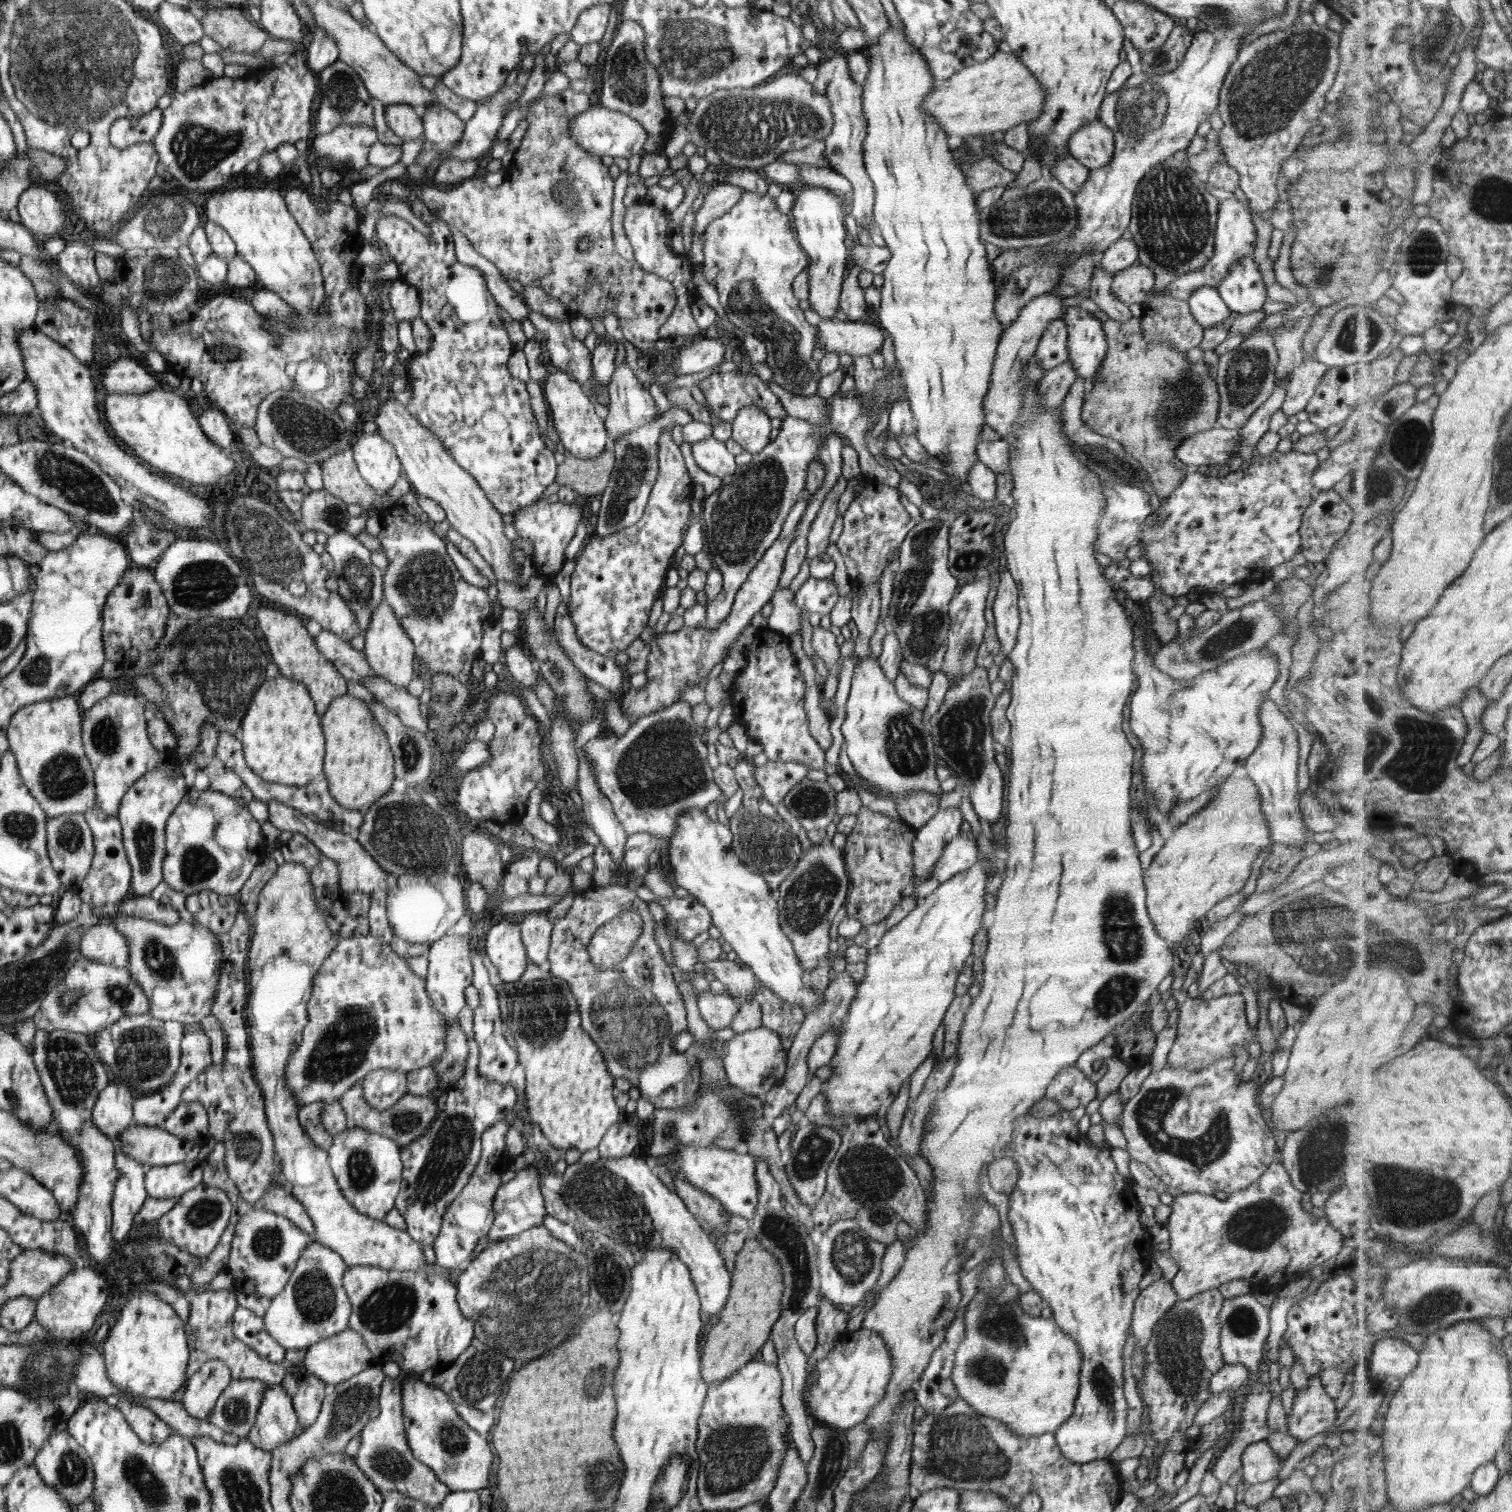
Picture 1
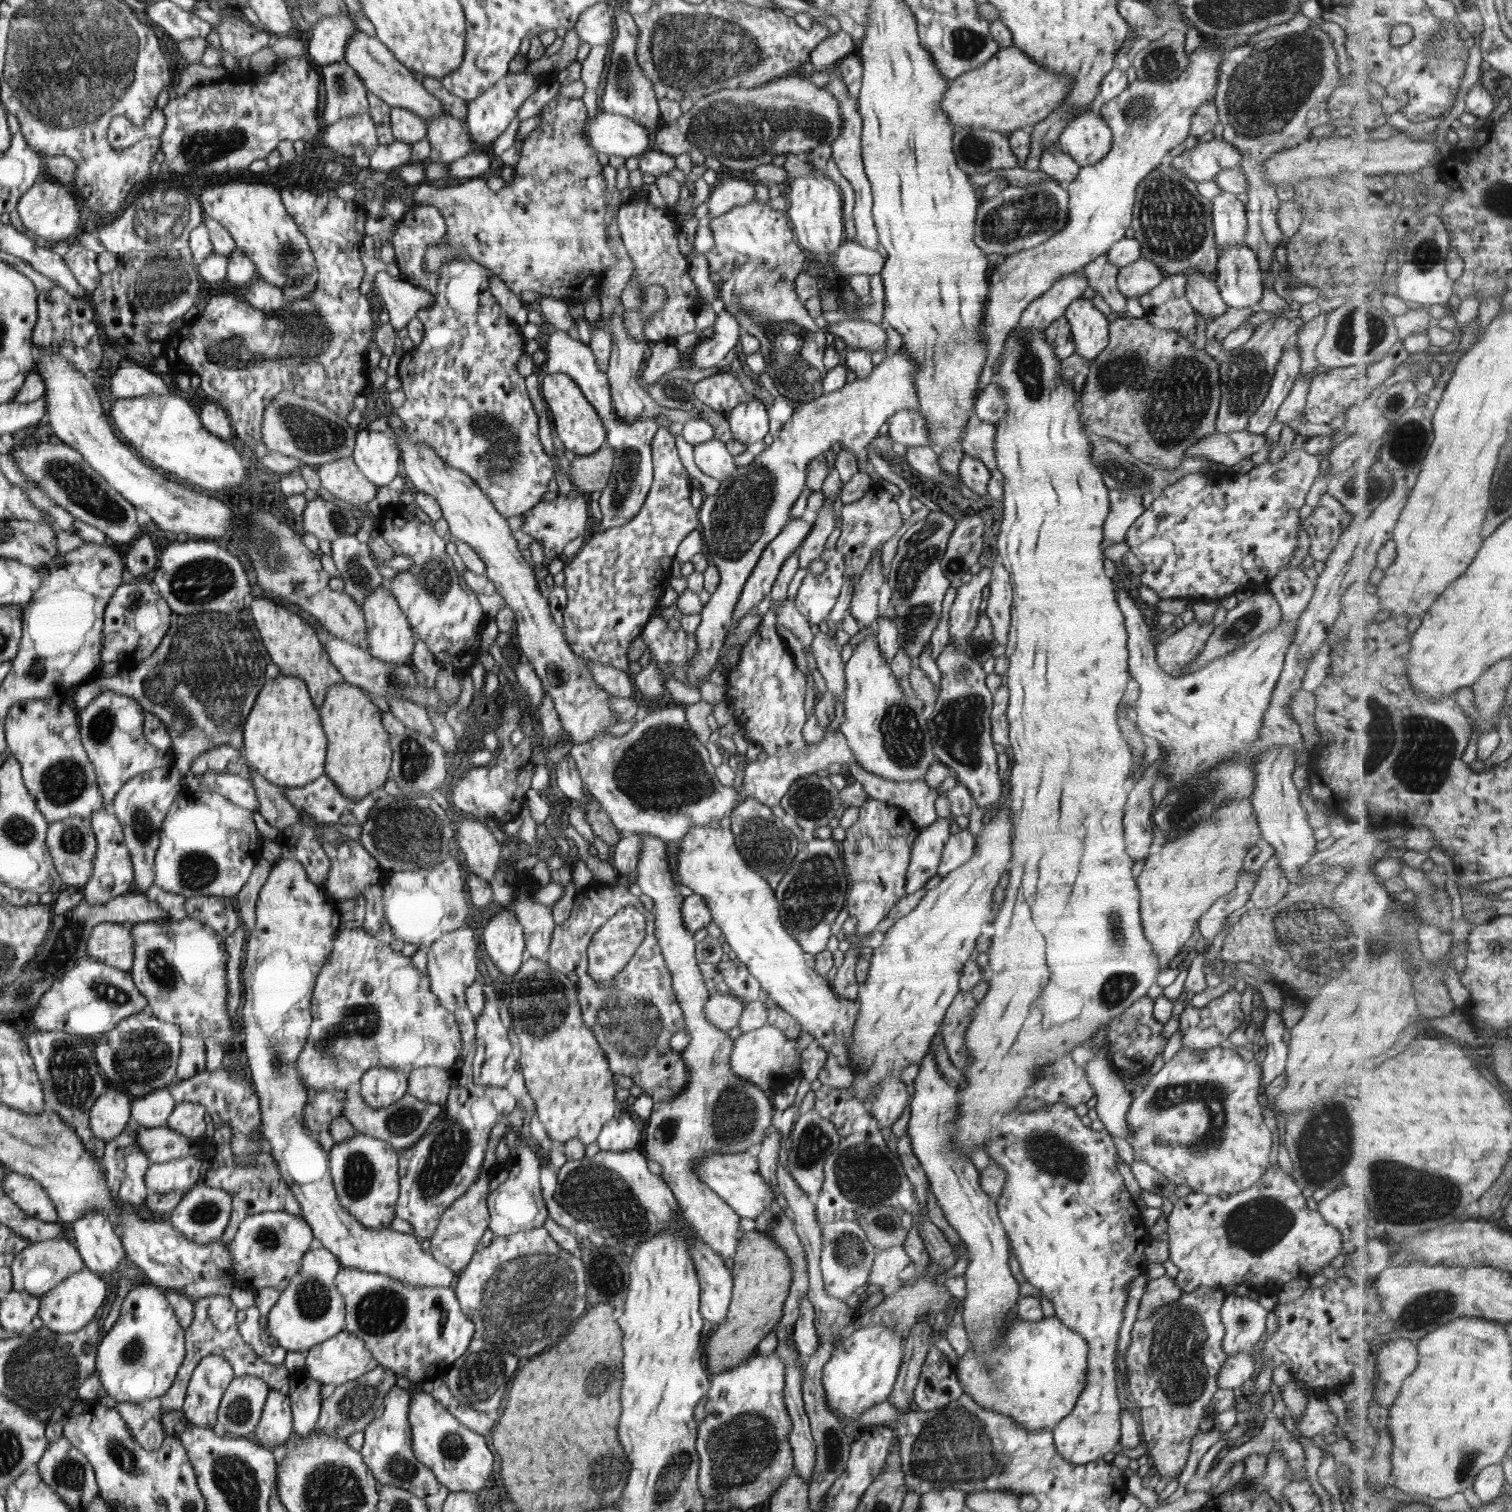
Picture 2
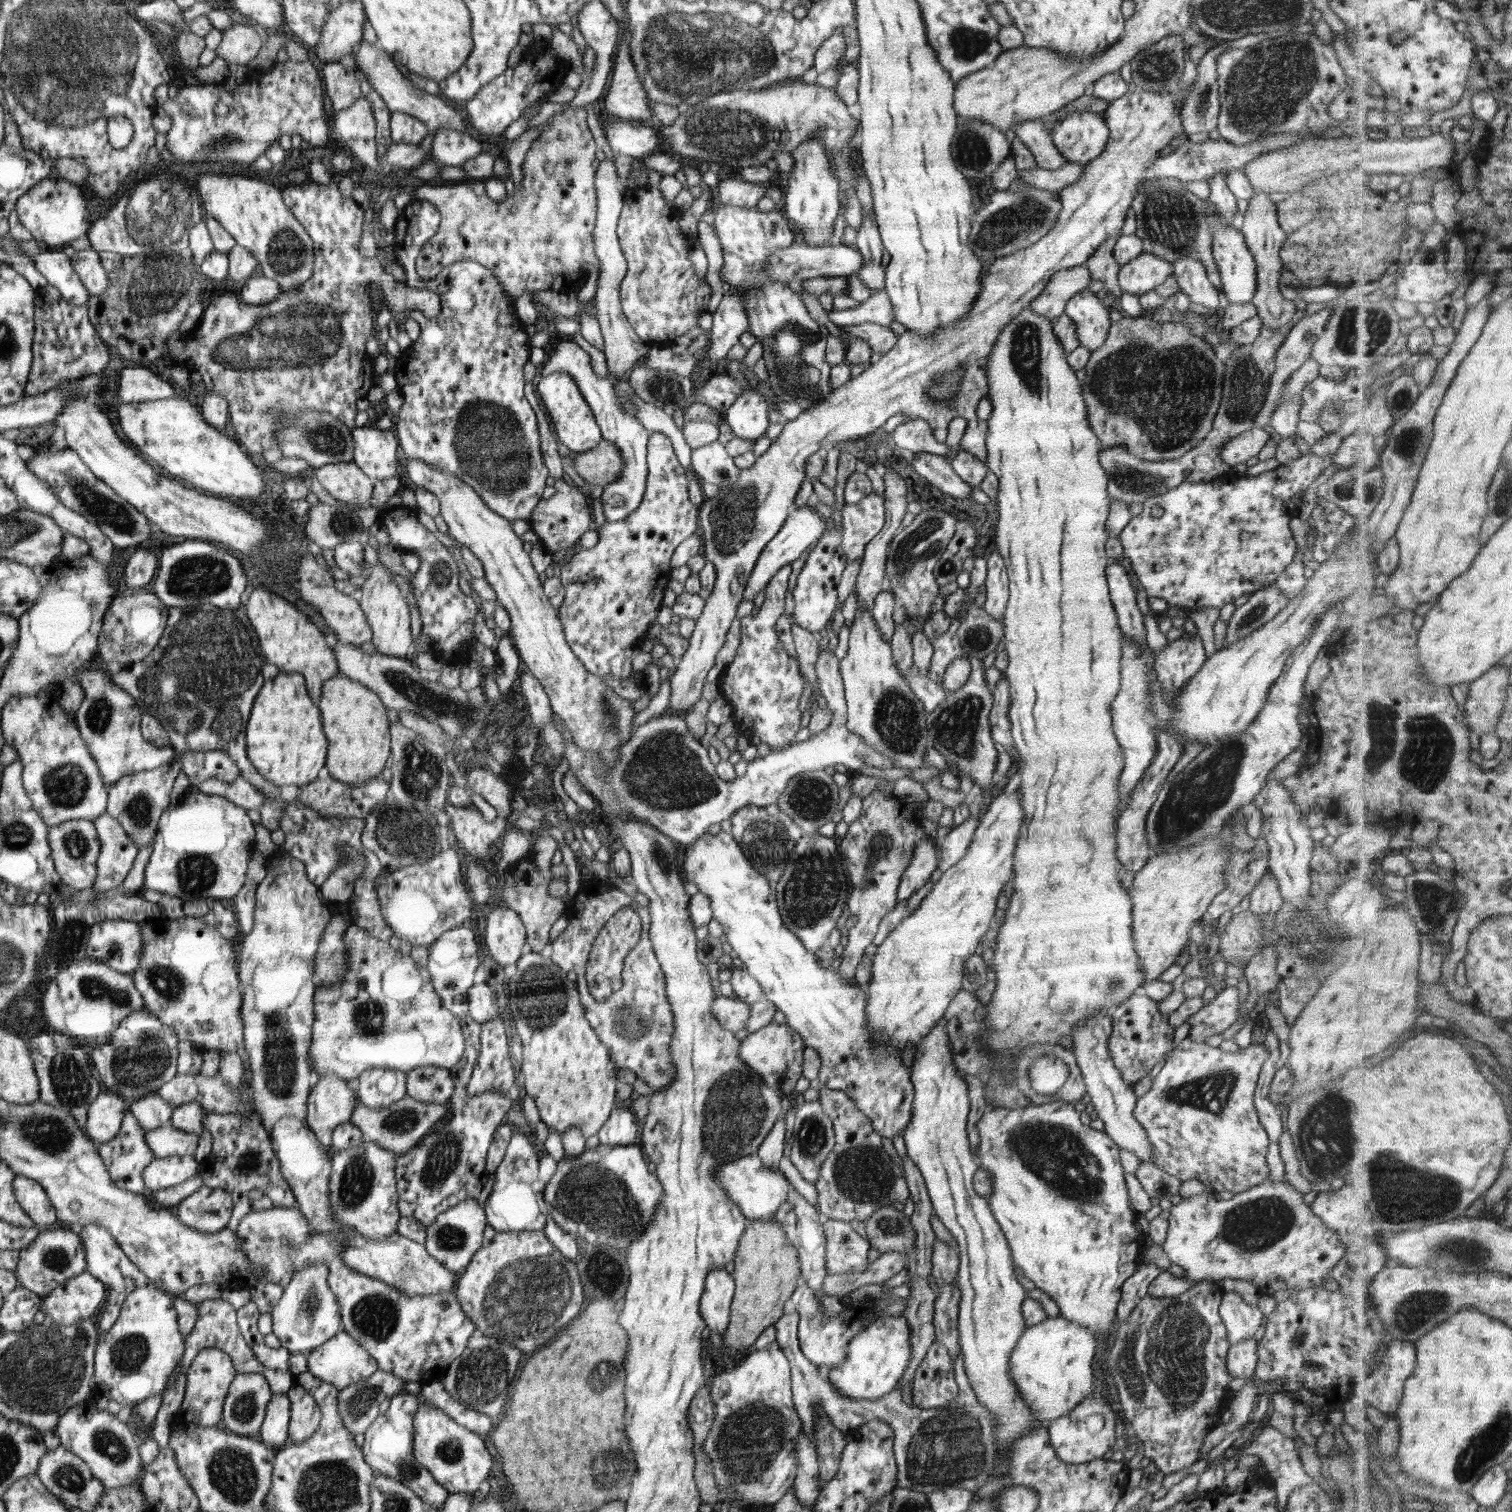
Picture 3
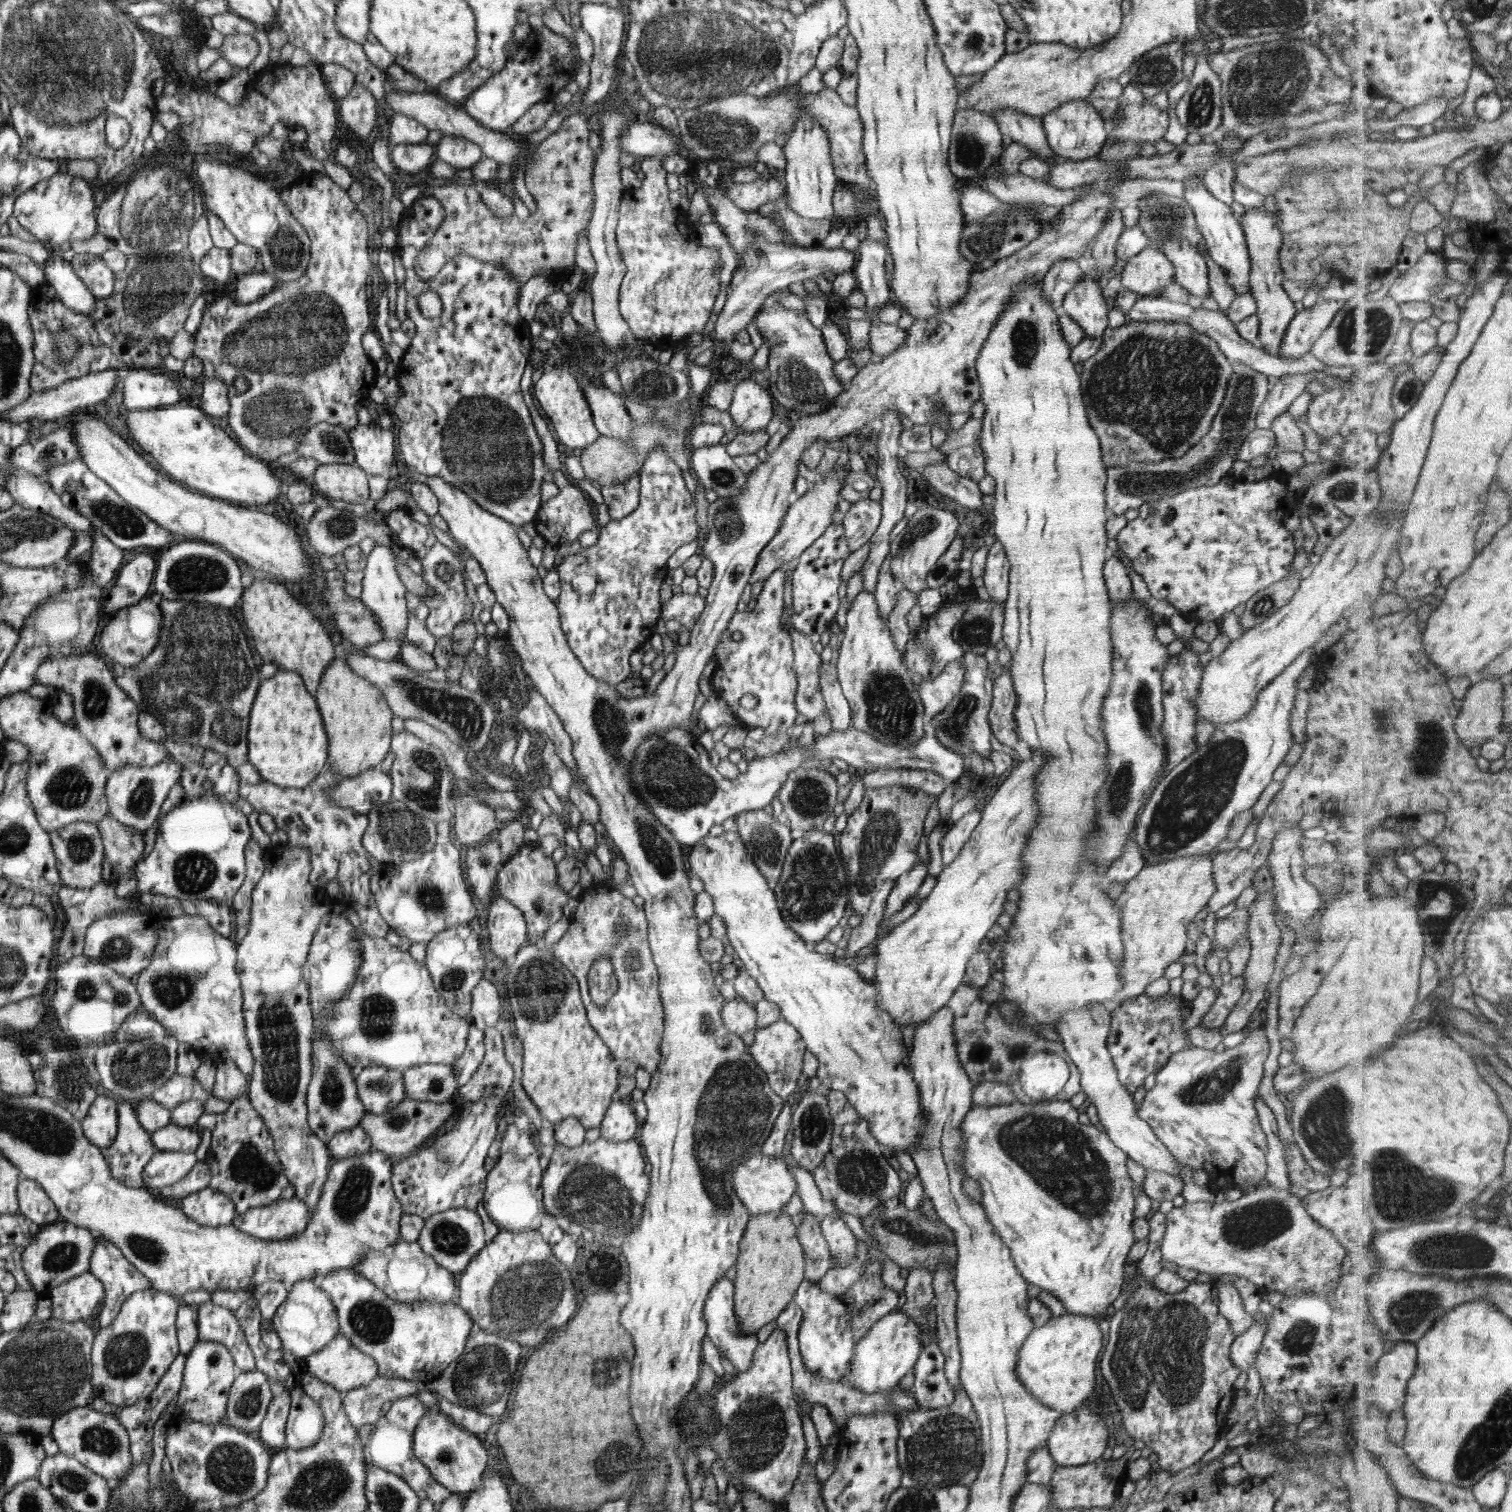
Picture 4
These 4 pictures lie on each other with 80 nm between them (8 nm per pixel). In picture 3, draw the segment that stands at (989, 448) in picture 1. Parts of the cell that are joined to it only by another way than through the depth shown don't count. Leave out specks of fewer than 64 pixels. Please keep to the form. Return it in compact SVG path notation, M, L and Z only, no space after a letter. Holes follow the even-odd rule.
M1195 81L1189 89L1179 94L1182 95L1180 105L1174 103L1178 92L1174 86L1169 90L1167 96L1150 91L1152 86L1147 86L1147 88L1136 86L1134 91L1127 91L1118 100L1113 100L1104 114L1106 126L1109 127L1109 139L1105 149L1096 160L1084 165L1082 179L1062 189L1060 193L1062 210L1058 212L1058 220L1056 220L1057 224L1054 224L1054 229L1050 230L1046 236L1042 236L1038 243L1022 248L1014 254L997 258L988 268L988 272L979 276L981 289L978 298L974 300L970 312L962 320L942 329L931 339L914 331L905 331L899 336L895 346L884 353L878 362L870 363L862 374L830 391L824 400L813 404L810 408L803 410L797 418L784 424L778 439L772 442L767 452L756 458L754 465L748 469L742 469L739 479L733 485L718 486L716 496L706 499L700 504L699 532L703 541L702 555L715 566L716 580L708 599L705 600L703 611L695 622L688 650L686 650L686 654L682 654L682 658L677 660L676 672L670 682L670 704L664 714L686 714L701 699L702 688L708 672L714 668L716 655L725 644L726 633L736 618L736 610L742 603L745 586L754 565L762 549L781 530L786 517L794 506L794 498L798 494L803 480L808 478L804 470L808 457L818 452L820 448L828 449L831 446L841 446L845 442L860 442L860 438L864 438L866 434L882 427L890 416L898 413L925 420L930 425L935 439L940 443L945 443L948 423L954 416L962 416L967 420L968 426L961 440L961 449L982 459L987 466L986 435L988 427L986 422L977 417L975 410L980 400L987 396L985 366L987 356L990 354L999 332L1012 322L1020 312L1024 312L1025 308L1030 307L1030 304L1038 298L1055 272L1082 265L1089 259L1089 256L1095 254L1100 246L1106 244L1108 238L1118 238L1122 235L1122 227L1127 212L1137 196L1138 185L1146 179L1146 172L1150 169L1150 165L1160 157L1158 151L1184 131L1180 120L1180 111L1194 85ZM959 366L963 368L963 377L959 382L959 391L955 394L951 409L946 405L937 405L929 395L929 388L943 374L947 374Z

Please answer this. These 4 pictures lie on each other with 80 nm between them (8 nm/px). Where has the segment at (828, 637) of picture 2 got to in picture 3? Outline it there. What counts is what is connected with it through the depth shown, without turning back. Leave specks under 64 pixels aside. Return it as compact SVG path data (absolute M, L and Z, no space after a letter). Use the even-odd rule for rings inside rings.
M825 640L820 643L815 672L820 682L822 695L826 699L828 709L834 715L834 720L846 720L847 704L842 673L840 673L840 661L836 658L834 651L829 652Z

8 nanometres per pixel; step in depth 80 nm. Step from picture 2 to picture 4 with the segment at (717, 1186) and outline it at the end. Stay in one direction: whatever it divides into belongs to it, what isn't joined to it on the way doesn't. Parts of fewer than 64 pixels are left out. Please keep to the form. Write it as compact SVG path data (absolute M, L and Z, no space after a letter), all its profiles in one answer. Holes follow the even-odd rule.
M759 1153L732 1170L732 1188L751 1216L780 1211L790 1201L792 1195L796 1193L796 1182L788 1168L784 1157L770 1158Z

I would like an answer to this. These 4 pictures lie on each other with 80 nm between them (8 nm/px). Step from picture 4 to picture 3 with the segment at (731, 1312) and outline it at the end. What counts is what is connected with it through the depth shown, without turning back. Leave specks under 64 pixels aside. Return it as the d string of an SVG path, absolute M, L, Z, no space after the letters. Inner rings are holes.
M725 1268L714 1269L706 1275L699 1309L711 1332L722 1336L727 1331L734 1293L734 1277Z

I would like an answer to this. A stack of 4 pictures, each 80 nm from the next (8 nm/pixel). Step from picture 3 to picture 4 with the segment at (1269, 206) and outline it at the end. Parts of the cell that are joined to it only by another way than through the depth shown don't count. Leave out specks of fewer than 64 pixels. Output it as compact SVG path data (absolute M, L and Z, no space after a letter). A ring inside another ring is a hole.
M1264 207L1247 210L1241 223L1251 262L1249 287L1251 295L1256 300L1257 312L1255 314L1260 319L1259 346L1266 351L1270 350L1270 352L1280 348L1288 325L1297 314L1295 303L1290 300L1281 285L1284 280L1279 259L1279 250L1282 247L1282 232L1275 223L1276 219L1272 219L1270 212Z

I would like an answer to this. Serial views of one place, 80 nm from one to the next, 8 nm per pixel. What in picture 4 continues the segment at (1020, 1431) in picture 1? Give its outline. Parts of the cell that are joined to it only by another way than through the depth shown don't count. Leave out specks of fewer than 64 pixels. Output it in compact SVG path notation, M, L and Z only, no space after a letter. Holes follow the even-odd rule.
M1063 1314L1034 1327L1018 1353L1016 1374L1031 1395L1046 1408L1069 1413L1081 1407L1095 1387L1096 1360L1102 1350L1102 1330L1088 1315Z

